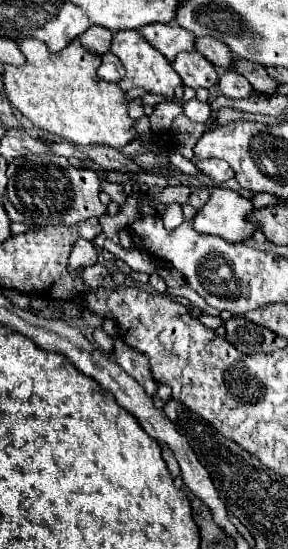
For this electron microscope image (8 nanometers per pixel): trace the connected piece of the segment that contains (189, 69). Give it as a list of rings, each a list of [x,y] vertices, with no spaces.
[[[198,51],[180,53],[172,67],[180,75],[180,79],[186,87],[210,89],[218,83],[214,65],[210,65],[210,61],[206,61],[206,57],[202,57]]]

